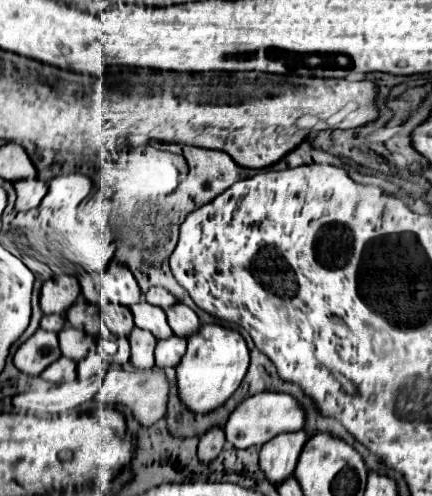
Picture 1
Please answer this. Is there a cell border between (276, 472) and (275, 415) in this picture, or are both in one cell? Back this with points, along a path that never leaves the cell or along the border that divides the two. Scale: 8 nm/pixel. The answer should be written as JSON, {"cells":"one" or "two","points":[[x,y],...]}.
{"cells":"two","points":[[259,448],[271,440],[271,438],[281,434],[281,432],[304,429]]}

